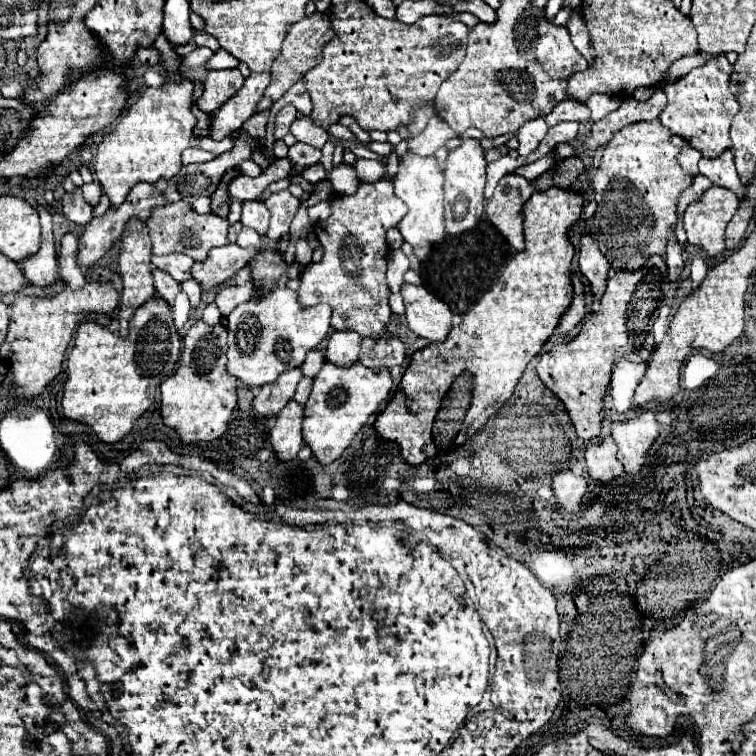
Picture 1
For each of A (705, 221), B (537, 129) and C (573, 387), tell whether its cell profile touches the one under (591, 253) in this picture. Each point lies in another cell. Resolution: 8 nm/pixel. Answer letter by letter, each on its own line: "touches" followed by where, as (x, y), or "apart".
A: apart
B: apart
C: touches (605, 288)

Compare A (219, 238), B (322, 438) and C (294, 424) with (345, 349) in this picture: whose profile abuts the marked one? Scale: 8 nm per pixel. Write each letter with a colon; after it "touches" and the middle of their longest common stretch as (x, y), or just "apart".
A: apart
B: touches (340, 364)
C: apart

